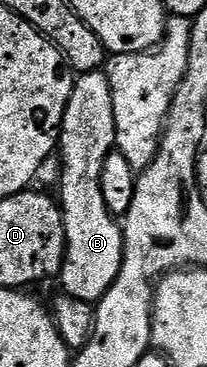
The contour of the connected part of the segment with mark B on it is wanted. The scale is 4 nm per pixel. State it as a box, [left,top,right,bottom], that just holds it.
[59,70,124,297]

